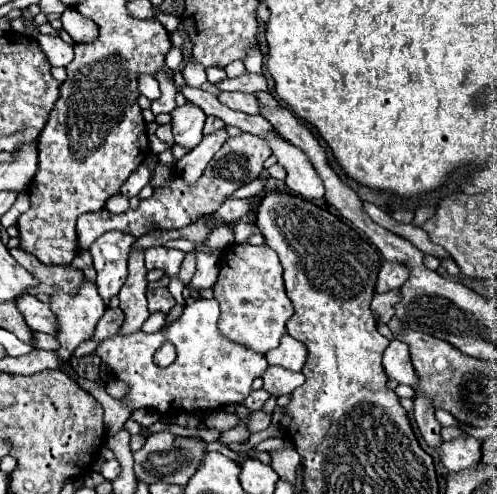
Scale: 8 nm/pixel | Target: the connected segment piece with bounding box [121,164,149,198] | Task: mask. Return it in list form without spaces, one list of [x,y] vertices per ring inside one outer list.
[[[143,164],[143,166],[139,166],[139,168],[127,178],[127,182],[125,182],[123,188],[121,188],[121,194],[129,196],[129,198],[131,198],[131,196],[137,196],[147,182],[149,182],[149,168],[147,168],[147,164]]]

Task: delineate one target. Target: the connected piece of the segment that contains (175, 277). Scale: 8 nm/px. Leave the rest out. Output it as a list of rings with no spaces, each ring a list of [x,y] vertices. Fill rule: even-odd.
[[[147,248],[144,254],[144,263],[147,270],[163,270],[165,276],[171,278],[171,294],[173,298],[181,298],[181,290],[183,290],[183,282],[179,280],[179,268],[183,262],[185,254],[181,250],[171,250],[171,248]]]

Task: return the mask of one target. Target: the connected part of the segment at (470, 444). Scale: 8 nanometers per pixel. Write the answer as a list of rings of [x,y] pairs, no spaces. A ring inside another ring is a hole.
[[[465,434],[455,440],[443,442],[439,446],[439,458],[447,470],[461,472],[463,468],[473,468],[473,464],[481,462],[481,446],[481,440]]]

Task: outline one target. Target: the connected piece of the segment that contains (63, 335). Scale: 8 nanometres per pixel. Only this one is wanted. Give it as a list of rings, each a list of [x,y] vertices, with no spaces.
[[[85,280],[77,296],[67,296],[63,292],[57,292],[51,296],[49,306],[55,312],[55,316],[59,316],[57,340],[61,342],[61,348],[57,350],[57,354],[63,360],[69,360],[71,352],[83,340],[93,336],[95,324],[105,312],[105,304],[97,294],[97,286]]]

